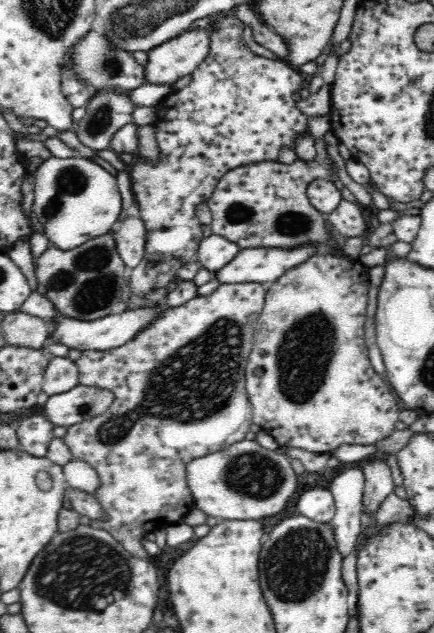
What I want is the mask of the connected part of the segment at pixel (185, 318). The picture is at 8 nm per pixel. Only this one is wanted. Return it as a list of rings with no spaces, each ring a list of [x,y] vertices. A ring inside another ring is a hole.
[[[239,283],[219,285],[210,295],[203,297],[195,297],[176,307],[166,307],[160,316],[154,318],[148,328],[145,328],[135,339],[128,341],[126,344],[118,348],[111,348],[103,351],[85,351],[76,360],[79,369],[79,383],[84,386],[91,386],[111,391],[116,395],[111,408],[100,417],[87,421],[85,423],[77,423],[66,427],[67,431],[62,436],[63,441],[68,444],[71,455],[77,460],[88,462],[99,475],[99,486],[93,492],[95,500],[99,501],[105,516],[103,518],[91,519],[91,526],[111,533],[115,540],[119,541],[127,552],[139,558],[148,556],[142,541],[149,532],[159,530],[159,528],[167,528],[172,524],[181,522],[183,516],[194,507],[194,498],[191,496],[189,485],[187,484],[186,468],[187,464],[195,458],[208,456],[213,452],[220,452],[228,448],[230,444],[239,442],[245,438],[245,434],[249,432],[252,424],[252,406],[249,402],[247,392],[245,392],[246,366],[247,358],[251,353],[255,331],[259,324],[259,316],[263,311],[265,297],[267,294],[267,285],[259,283]]]

